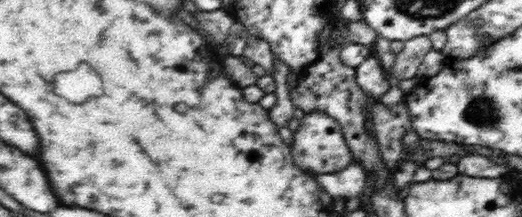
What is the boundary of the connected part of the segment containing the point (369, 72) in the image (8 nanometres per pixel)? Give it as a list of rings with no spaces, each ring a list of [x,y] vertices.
[[[371,52],[367,60],[355,69],[356,81],[374,101],[378,102],[381,96],[385,96],[385,92],[389,92],[391,84],[387,81],[386,72],[379,63],[379,57],[375,57],[375,52]]]

